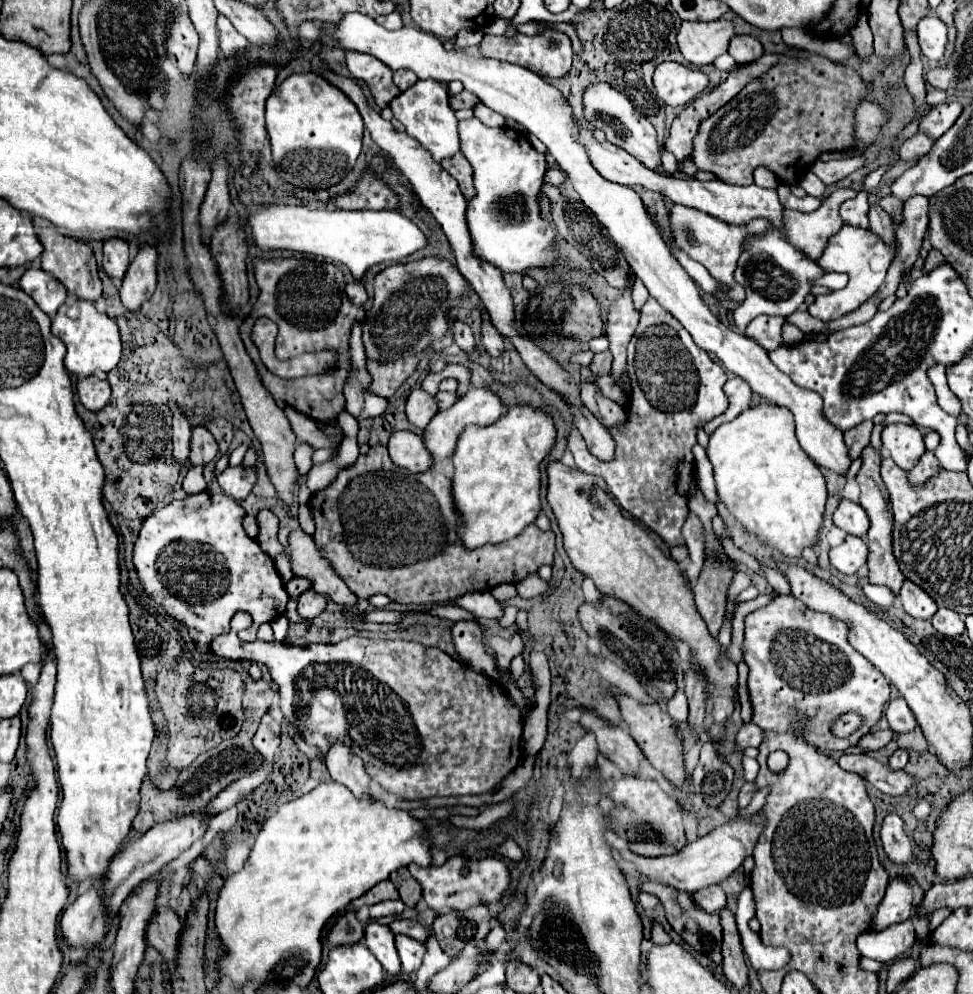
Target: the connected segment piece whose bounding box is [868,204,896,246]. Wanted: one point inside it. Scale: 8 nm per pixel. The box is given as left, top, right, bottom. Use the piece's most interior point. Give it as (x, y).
(880, 222)

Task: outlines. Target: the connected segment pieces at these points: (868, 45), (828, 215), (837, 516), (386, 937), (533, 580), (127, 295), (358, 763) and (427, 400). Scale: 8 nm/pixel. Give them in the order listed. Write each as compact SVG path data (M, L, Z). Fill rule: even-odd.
M862 12L860 14L860 20L856 24L856 28L850 32L852 36L852 44L856 48L856 54L860 60L868 60L874 52L872 48L872 32L870 32L870 26L868 26L868 20L866 20L866 14Z
M838 188L822 202L818 210L808 214L784 208L780 226L782 236L794 244L794 248L800 248L804 256L818 260L826 248L828 238L842 228L842 218L838 214L840 204L848 198L856 198L856 194L858 190L854 188Z
M842 500L834 512L834 524L852 536L866 536L870 528L870 520L866 510L860 504L854 504L850 500Z
M378 922L366 924L364 942L388 974L396 976L400 972L400 960L398 960L398 952L394 946L394 934L390 932L388 926L378 924Z
M530 574L530 576L526 576L522 582L518 582L516 588L518 588L518 594L520 594L522 598L534 598L534 596L546 594L546 592L550 590L550 584L544 582L538 574Z
M142 246L124 276L120 300L128 312L138 312L142 304L152 298L154 290L156 290L156 248Z
M332 744L326 752L326 766L330 772L330 778L344 784L356 798L372 796L370 792L370 776L364 770L362 758L354 756L346 744Z
M414 388L410 392L408 402L406 402L406 414L414 426L426 428L426 424L430 424L436 412L438 412L438 402L434 396L426 394L422 388Z

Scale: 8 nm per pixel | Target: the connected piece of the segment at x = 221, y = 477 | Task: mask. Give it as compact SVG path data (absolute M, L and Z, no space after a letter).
M228 466L224 472L218 474L218 484L222 492L234 500L246 500L246 496L252 492L256 484L256 468L244 468L240 466Z

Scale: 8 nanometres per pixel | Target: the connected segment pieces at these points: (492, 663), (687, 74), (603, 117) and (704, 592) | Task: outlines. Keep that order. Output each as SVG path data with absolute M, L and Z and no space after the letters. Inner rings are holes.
M474 620L456 622L452 626L452 638L456 652L466 664L489 678L499 679L499 673L496 674L496 656L486 650L486 644L482 642L482 630Z
M662 62L654 70L654 88L668 106L684 106L708 86L708 76L676 62Z
M606 82L594 84L584 92L584 122L590 128L600 128L606 132L606 140L624 148L626 152L630 152L634 158L638 158L646 168L650 170L658 170L662 160L662 150L664 146L658 144L656 140L656 130L654 126L646 120L646 116L642 116L640 112L634 110L634 106L630 104L630 100L618 92L616 88L612 88Z
M708 558L704 562L698 582L694 584L696 608L706 620L706 626L712 636L718 636L718 630L722 626L726 614L727 590L735 572L734 560L729 558L724 562L718 562Z

